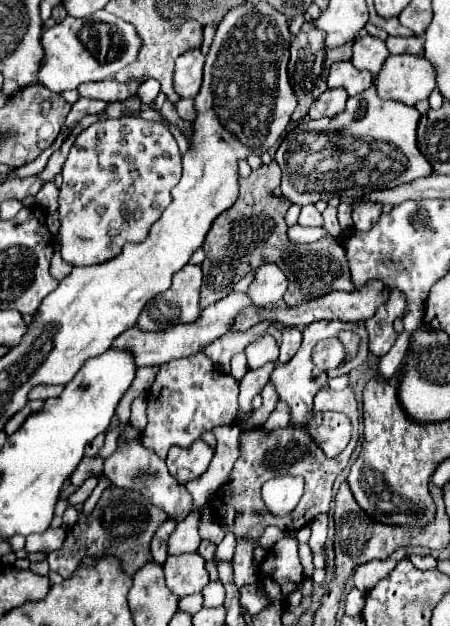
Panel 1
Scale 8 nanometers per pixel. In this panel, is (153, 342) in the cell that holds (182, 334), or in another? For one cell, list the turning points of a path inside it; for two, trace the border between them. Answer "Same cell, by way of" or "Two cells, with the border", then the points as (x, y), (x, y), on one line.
Same cell, by way of (168, 346)

